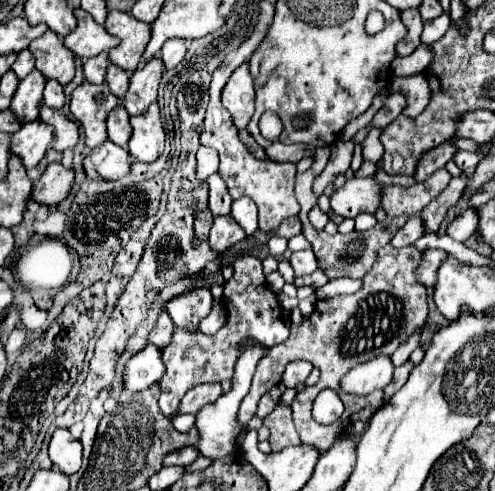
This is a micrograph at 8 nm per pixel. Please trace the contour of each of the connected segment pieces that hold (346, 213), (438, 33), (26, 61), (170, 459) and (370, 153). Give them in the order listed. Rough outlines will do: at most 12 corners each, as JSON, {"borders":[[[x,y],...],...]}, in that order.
{"borders":[[[352,178],[330,198],[334,214],[356,218],[380,206],[374,178]],[[450,16],[424,22],[420,42],[432,44],[446,34]],[[28,50],[18,52],[12,70],[22,80],[34,70],[34,60]],[[194,446],[170,452],[164,466],[188,466],[200,454]],[[370,128],[362,142],[364,160],[380,162],[382,128]]]}

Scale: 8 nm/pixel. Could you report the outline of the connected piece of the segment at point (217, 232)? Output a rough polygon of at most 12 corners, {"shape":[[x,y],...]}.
{"shape":[[230,214],[214,218],[210,246],[224,252],[246,232]]}

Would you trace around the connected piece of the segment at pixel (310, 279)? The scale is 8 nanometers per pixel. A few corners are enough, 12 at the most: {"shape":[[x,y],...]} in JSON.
{"shape":[[320,270],[294,278],[294,286],[312,286],[320,288],[328,280],[324,280],[324,272]]}

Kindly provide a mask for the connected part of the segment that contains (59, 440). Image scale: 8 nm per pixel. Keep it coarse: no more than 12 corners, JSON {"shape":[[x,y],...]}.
{"shape":[[68,428],[50,438],[50,460],[74,474],[82,464],[82,444]]}

